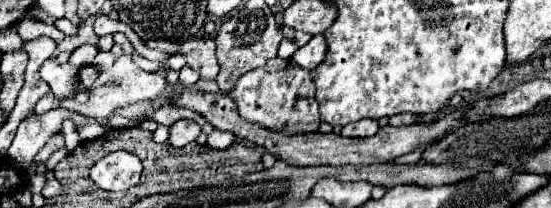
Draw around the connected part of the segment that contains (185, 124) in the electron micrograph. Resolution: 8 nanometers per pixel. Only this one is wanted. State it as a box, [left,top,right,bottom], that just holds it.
[169,121,201,147]

